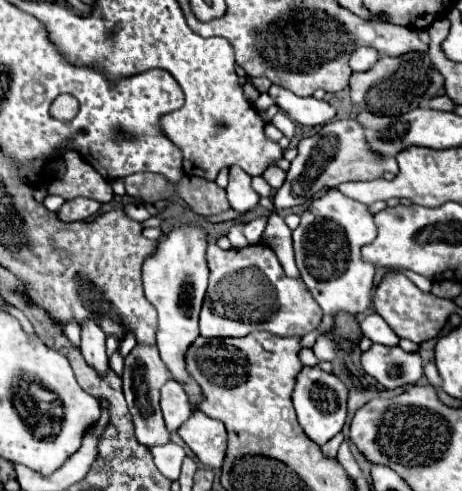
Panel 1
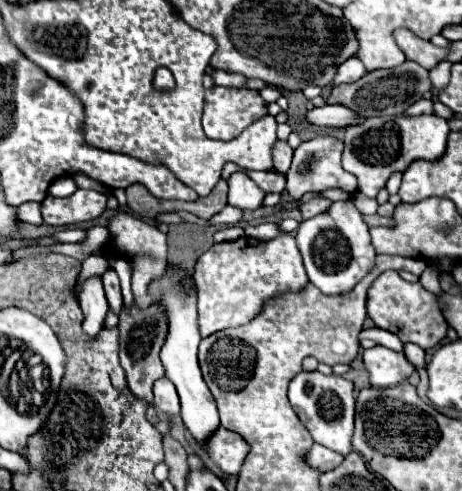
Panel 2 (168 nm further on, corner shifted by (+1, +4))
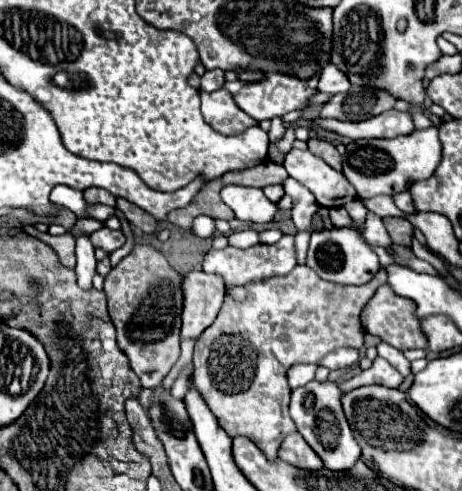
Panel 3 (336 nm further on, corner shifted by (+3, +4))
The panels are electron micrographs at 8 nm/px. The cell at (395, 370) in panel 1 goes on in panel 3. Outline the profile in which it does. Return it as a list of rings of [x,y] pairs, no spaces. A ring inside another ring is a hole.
[[[377,356],[373,360],[373,366],[369,370],[363,370],[355,378],[343,382],[341,384],[341,390],[343,392],[349,392],[353,388],[367,386],[367,384],[379,384],[379,386],[387,386],[387,388],[399,388],[401,382],[403,382],[403,376],[389,362],[385,362],[385,358]]]

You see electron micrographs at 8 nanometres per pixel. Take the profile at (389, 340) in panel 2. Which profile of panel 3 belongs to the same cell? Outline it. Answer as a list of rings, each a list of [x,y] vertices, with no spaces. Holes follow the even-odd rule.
[[[381,342],[381,344],[377,346],[377,350],[379,350],[379,356],[385,358],[389,364],[393,364],[403,376],[409,376],[409,374],[411,374],[411,362],[403,356],[403,352],[399,352],[397,348],[389,346],[387,342]]]

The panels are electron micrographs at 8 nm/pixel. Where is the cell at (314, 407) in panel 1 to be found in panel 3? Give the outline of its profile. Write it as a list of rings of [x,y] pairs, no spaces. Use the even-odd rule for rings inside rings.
[[[309,382],[307,386],[295,388],[291,394],[289,414],[297,426],[297,432],[323,460],[323,468],[333,472],[345,472],[355,466],[361,458],[361,446],[355,442],[353,432],[341,410],[341,390],[335,382]]]

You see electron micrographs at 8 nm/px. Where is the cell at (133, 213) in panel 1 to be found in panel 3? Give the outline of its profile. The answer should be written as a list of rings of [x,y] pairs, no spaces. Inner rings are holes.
[[[199,216],[199,220],[193,226],[193,232],[201,238],[213,238],[217,228],[215,228],[215,222],[209,216]]]

